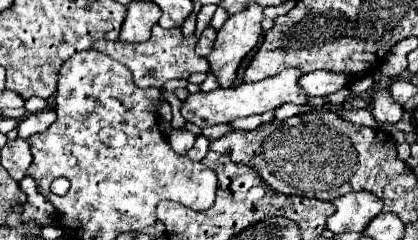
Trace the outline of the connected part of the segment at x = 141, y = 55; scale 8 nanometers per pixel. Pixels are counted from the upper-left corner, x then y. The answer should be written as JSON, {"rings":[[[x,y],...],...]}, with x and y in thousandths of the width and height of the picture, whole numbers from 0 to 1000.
{"rings":[[[368,104],[364,146],[349,179],[292,179],[292,171],[239,163],[220,196],[297,263],[316,296],[321,346],[340,371],[388,363],[407,329],[450,329],[469,296],[488,296],[488,304],[498,296],[498,254],[464,221],[464,146],[440,146],[431,113],[388,121],[383,104]]]}

